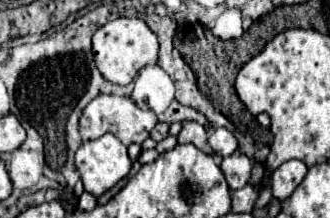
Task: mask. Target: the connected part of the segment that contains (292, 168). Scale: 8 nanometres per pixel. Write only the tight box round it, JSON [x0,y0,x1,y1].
[271,159,307,201]

